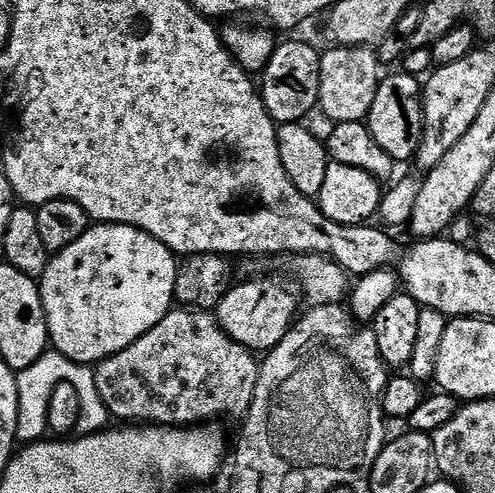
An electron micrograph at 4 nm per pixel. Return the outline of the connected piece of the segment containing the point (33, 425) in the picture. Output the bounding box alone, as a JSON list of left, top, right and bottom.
[16,348,109,444]

